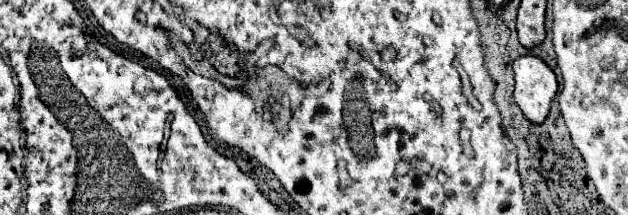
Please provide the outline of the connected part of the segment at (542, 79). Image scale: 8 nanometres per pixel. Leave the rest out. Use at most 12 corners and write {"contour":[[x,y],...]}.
{"contour":[[534,55],[514,63],[514,97],[542,123],[558,91],[554,71]]}

